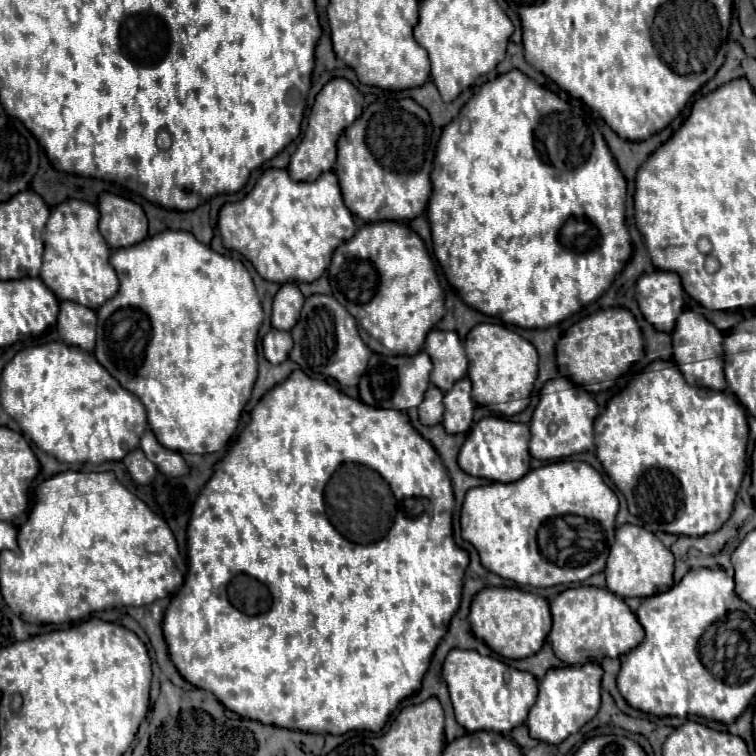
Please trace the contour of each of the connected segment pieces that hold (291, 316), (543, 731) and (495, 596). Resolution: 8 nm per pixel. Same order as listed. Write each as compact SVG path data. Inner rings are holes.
M287 282L279 288L279 292L273 298L273 312L271 312L271 324L277 330L291 330L293 322L297 322L301 314L305 298L297 284Z
M587 662L581 666L561 666L561 668L549 670L539 684L539 698L535 706L529 710L529 716L525 722L529 726L529 734L537 740L559 744L569 734L577 732L599 710L601 676L603 676L603 670L597 662Z
M483 588L475 594L469 612L469 624L477 638L505 658L527 658L535 654L551 630L549 602L521 588Z

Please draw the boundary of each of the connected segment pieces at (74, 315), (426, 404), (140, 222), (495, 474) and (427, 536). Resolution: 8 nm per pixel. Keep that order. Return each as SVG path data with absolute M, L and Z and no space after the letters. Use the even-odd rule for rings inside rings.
M61 302L57 332L61 340L69 346L81 346L83 350L93 352L95 342L95 312L77 302Z
M429 386L419 406L419 420L427 426L439 424L443 418L443 392L437 386Z
M101 194L99 214L99 230L111 248L133 246L147 236L145 212L127 198Z
M499 416L481 418L467 434L459 450L459 466L467 474L487 478L491 482L513 482L529 470L529 426Z
M295 370L285 382L271 388L259 400L251 412L251 422L239 434L237 444L217 462L211 480L203 486L193 506L193 532L191 520L187 528L189 572L183 588L173 596L163 620L163 634L173 664L187 682L213 692L229 710L263 724L315 734L345 734L349 730L379 732L399 702L421 690L429 660L447 632L451 616L459 608L469 556L453 542L451 516L451 478L435 448L411 426L407 414L373 408L343 394L327 380L315 380L301 370Z

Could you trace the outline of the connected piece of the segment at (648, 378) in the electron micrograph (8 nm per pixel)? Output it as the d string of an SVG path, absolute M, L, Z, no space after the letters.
M665 360L653 362L635 376L595 420L597 458L625 496L629 512L641 518L647 530L677 536L703 536L719 530L729 520L747 466L747 436L745 408L733 396L691 388L673 362Z

